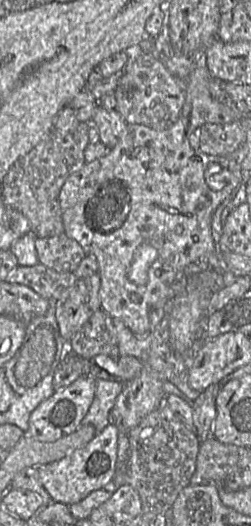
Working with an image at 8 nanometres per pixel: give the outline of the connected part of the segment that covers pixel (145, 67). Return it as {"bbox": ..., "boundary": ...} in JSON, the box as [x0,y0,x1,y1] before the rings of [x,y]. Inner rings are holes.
{"bbox":[115,48,186,131],"boundary":[[[136,48],[123,69],[115,95],[116,110],[128,125],[142,124],[162,131],[178,121],[185,102],[186,83],[173,75],[160,60]]]}

